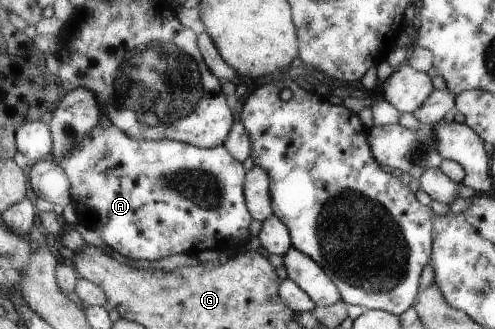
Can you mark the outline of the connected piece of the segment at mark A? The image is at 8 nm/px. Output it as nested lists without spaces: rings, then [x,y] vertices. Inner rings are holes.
[[[108,125],[108,127],[97,126],[80,143],[75,144],[72,153],[64,155],[62,159],[58,159],[57,163],[68,175],[71,204],[76,209],[79,223],[94,231],[96,235],[100,235],[106,245],[115,252],[118,252],[122,257],[126,257],[126,259],[154,261],[177,254],[196,256],[205,249],[214,249],[220,253],[227,251],[228,253],[236,254],[241,250],[247,249],[249,245],[248,225],[252,223],[254,218],[247,209],[247,203],[244,203],[246,195],[242,193],[242,183],[244,183],[246,169],[244,169],[242,163],[238,163],[228,153],[224,145],[204,149],[175,140],[138,141],[138,139],[130,137],[130,135],[124,133],[124,130],[118,129],[114,125]]]

